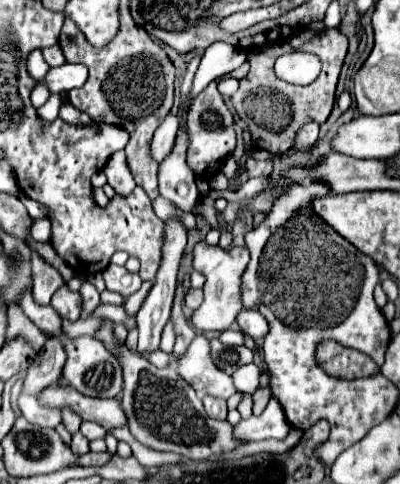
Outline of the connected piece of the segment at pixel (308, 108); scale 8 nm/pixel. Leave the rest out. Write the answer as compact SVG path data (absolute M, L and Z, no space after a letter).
M329 28L329 30L313 36L309 42L305 42L301 46L301 50L303 52L315 52L321 58L321 62L323 62L321 74L317 76L317 80L313 84L307 84L307 86L295 86L295 84L279 82L279 92L275 92L273 64L275 64L277 56L293 50L289 46L289 42L269 44L269 46L253 50L249 54L251 70L239 82L239 90L231 96L231 102L233 102L233 108L237 110L239 118L249 126L249 132L253 136L253 144L257 148L269 150L273 154L283 154L289 148L293 148L295 134L299 132L299 128L303 124L307 124L307 122L323 124L329 118L331 108L335 104L335 88L337 88L337 80L339 80L343 60L347 56L347 46L349 46L347 36L343 36L337 28Z

